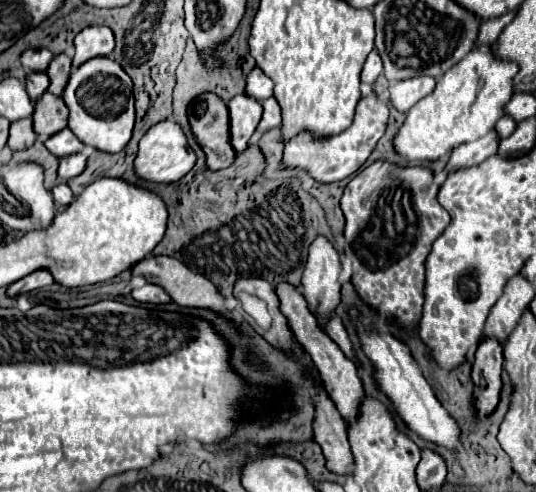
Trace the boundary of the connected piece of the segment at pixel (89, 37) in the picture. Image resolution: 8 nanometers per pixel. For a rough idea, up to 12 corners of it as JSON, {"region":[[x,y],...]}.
{"region":[[87,27],[75,37],[73,69],[115,49],[109,27]]}

